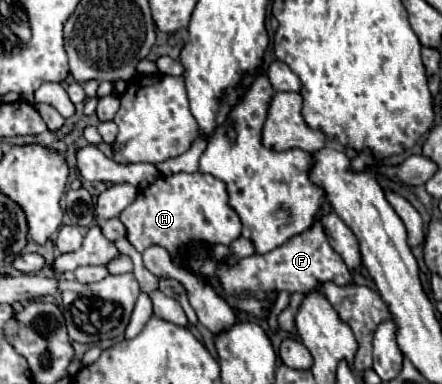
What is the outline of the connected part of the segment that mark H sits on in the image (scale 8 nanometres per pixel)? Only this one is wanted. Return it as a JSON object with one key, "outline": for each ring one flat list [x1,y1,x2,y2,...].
{"outline":[[186,174,160,176,146,190,140,190,138,198,120,214,120,222,126,226,126,238,138,252,144,252,152,244,168,248,172,256,190,258,194,244,230,244,240,236,242,224,236,212,228,206,226,184,212,174]]}

